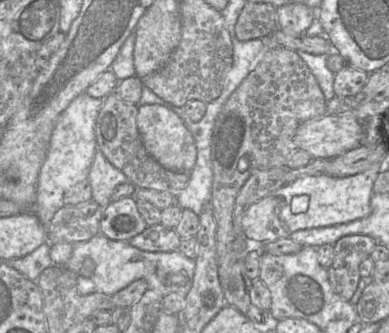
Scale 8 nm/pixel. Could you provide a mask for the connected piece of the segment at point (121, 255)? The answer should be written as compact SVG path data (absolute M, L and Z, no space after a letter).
M102 234L88 241L72 244L72 254L64 265L77 275L76 286L81 295L105 293L113 295L130 283L144 279L148 289L163 296L179 293L185 296L191 289L195 260L186 257L179 250L170 252L147 252L133 247L126 241L115 241Z

